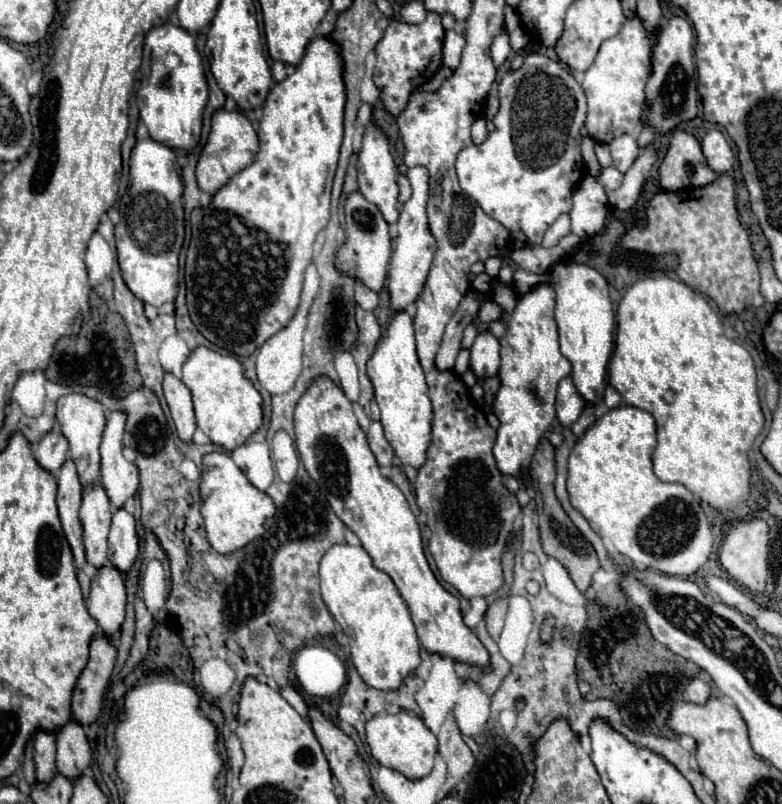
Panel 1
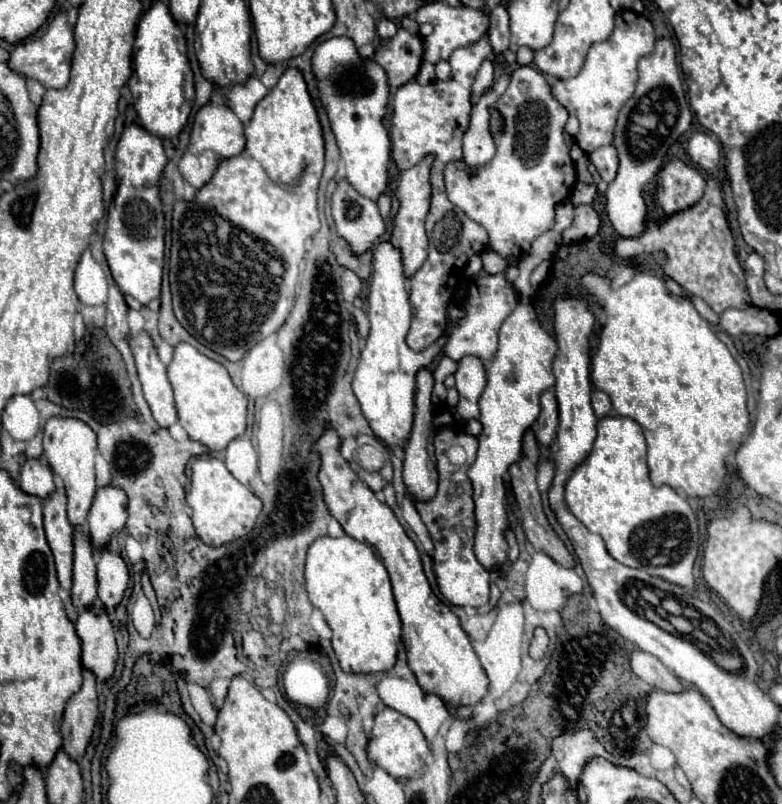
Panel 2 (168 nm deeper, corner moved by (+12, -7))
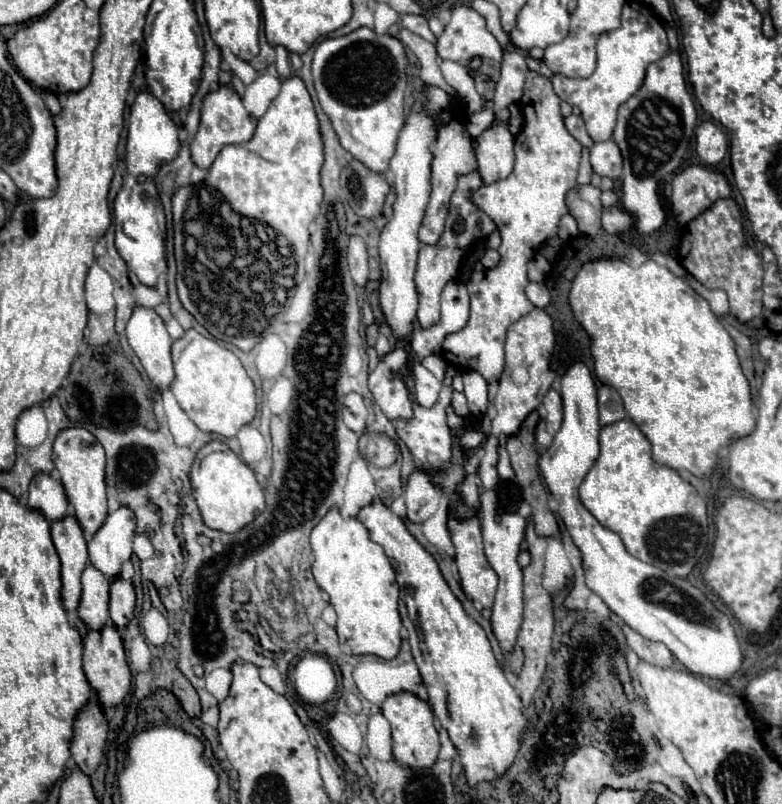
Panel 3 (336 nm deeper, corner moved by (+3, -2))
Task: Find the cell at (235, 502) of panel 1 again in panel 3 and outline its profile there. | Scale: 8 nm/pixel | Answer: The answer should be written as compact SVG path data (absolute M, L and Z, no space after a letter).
M232 450L212 452L204 456L198 464L198 470L192 472L192 488L204 524L212 530L230 534L238 532L256 518L256 512L260 514L260 510L266 508L264 490L256 482L254 472Z

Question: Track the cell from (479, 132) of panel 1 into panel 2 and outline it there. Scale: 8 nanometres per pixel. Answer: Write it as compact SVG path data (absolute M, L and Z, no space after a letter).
M503 73L493 87L479 99L477 107L473 107L469 129L463 137L463 161L471 167L485 165L495 155L495 141L489 131L489 107L497 103L497 99L505 93L509 85L509 75Z

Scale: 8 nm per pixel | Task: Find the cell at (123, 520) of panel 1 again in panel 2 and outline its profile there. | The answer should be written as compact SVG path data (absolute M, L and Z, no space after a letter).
M103 549L97 557L97 581L99 581L99 601L107 613L111 613L123 599L129 583L129 571L125 561Z

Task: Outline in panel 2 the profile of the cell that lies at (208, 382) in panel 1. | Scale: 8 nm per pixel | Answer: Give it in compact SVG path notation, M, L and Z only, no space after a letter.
M179 343L171 363L167 365L167 375L173 385L179 423L193 441L207 445L211 451L221 451L229 441L245 433L247 397L233 385L227 369L221 363L199 353L189 343Z

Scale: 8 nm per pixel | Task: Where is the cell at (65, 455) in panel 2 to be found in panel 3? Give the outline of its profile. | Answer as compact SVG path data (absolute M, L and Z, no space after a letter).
M64 428L58 432L56 440L54 440L54 466L60 472L60 480L64 484L66 496L70 506L74 506L74 514L80 522L80 526L94 534L106 514L108 514L108 506L106 506L106 482L104 482L104 466L106 466L106 456L104 456L104 448L98 442L98 438L88 432L86 428Z

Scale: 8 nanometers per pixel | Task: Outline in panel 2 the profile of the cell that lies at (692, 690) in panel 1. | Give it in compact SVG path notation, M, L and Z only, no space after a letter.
M633 649L629 653L629 663L631 663L633 673L639 675L643 681L647 681L651 687L661 689L661 691L671 691L671 693L683 691L679 679L655 655Z

